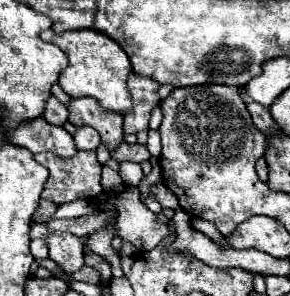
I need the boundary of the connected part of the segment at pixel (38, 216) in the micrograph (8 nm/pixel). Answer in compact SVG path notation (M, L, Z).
M41 202L41 206L37 208L37 212L33 214L33 222L39 222L39 224L47 224L49 220L51 220L51 216L55 214L55 210L57 210L57 206L55 204L51 204L51 202Z

